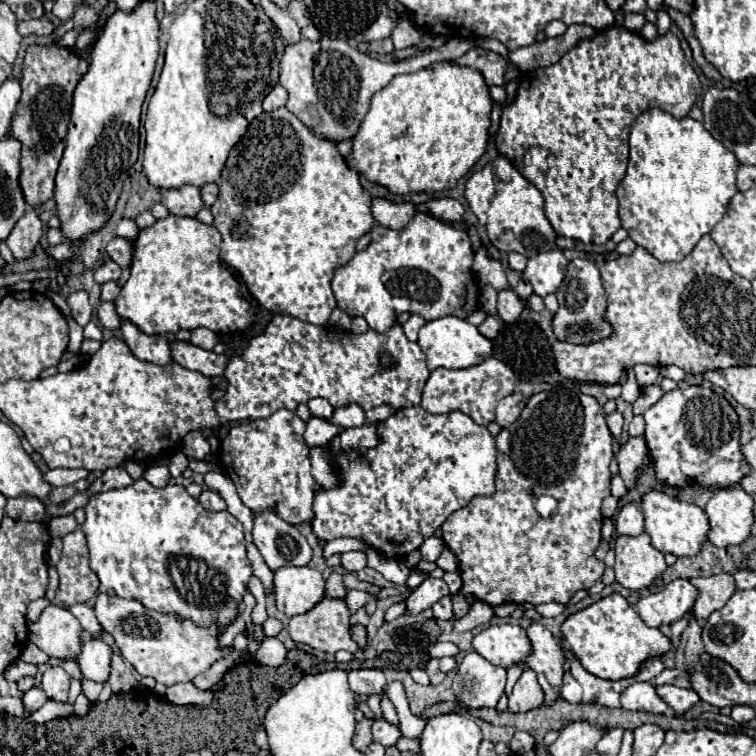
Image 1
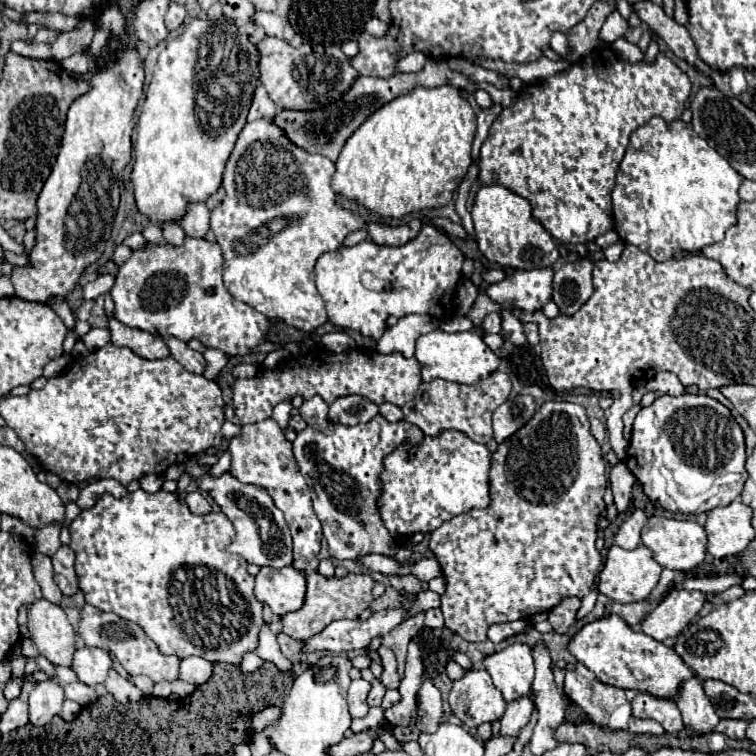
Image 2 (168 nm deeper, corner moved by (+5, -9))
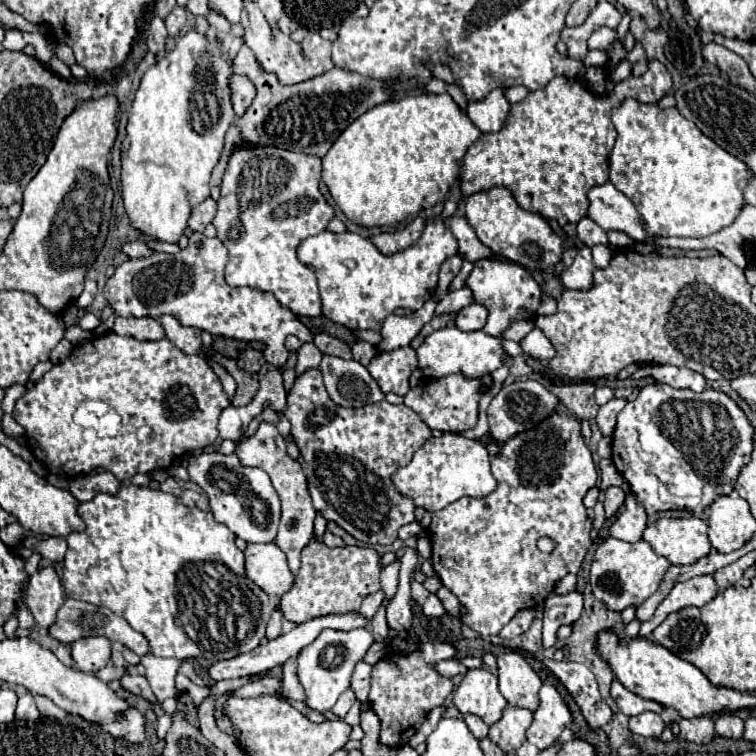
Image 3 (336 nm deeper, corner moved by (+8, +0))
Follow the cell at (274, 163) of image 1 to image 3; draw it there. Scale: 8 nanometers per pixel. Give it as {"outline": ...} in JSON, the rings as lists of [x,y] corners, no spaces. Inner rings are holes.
{"outline":[[[248,142],[234,148],[222,178],[222,196],[212,220],[216,236],[230,252],[226,264],[226,282],[232,288],[248,286],[270,292],[280,306],[298,316],[320,314],[320,294],[316,274],[298,260],[302,240],[326,230],[334,210],[320,194],[322,158],[292,152],[276,146],[252,146]],[[272,168],[272,186],[270,186]],[[248,194],[248,198],[240,196]]]}

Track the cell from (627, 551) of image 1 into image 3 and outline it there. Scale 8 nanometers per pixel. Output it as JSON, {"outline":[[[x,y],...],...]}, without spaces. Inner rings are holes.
{"outline":[[[606,538],[594,554],[590,568],[590,586],[594,596],[602,600],[610,610],[622,612],[626,606],[640,606],[646,598],[650,598],[658,590],[658,584],[664,578],[668,566],[670,562],[664,556],[658,556],[644,540],[630,544],[616,538]]]}

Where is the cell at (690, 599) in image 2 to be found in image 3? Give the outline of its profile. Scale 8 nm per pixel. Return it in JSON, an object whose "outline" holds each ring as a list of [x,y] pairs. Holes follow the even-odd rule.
{"outline":[[[694,576],[686,582],[680,582],[676,584],[670,594],[662,600],[662,604],[656,608],[654,616],[646,622],[642,622],[642,628],[640,628],[640,636],[648,638],[656,626],[660,626],[668,614],[672,612],[680,612],[682,608],[686,606],[704,606],[708,604],[714,596],[716,596],[718,588],[716,588],[716,582],[712,576]]]}

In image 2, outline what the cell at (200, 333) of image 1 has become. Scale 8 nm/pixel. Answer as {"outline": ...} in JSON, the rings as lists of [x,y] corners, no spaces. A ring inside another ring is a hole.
{"outline":[[[207,349],[205,353],[205,361],[207,361],[207,367],[205,367],[205,377],[207,379],[213,379],[213,381],[217,381],[217,377],[219,377],[219,373],[221,373],[221,369],[227,365],[227,355],[223,353],[223,351],[219,351],[219,349]]]}

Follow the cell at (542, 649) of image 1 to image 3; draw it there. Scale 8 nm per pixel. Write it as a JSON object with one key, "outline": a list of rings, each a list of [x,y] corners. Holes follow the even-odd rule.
{"outline":[[[544,684],[540,688],[540,704],[534,712],[534,722],[528,728],[528,742],[538,750],[546,750],[560,738],[560,732],[570,724],[570,720],[570,710],[558,690],[552,684]]]}

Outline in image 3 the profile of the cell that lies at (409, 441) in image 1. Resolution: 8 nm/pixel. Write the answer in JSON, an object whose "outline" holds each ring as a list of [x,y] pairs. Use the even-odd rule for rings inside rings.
{"outline":[[[446,432],[438,438],[428,438],[424,446],[414,454],[412,462],[392,474],[392,482],[402,496],[414,500],[416,508],[424,508],[428,512],[442,510],[444,506],[464,496],[484,498],[496,488],[496,480],[490,472],[486,446],[478,440],[470,440],[462,434],[452,432]]]}

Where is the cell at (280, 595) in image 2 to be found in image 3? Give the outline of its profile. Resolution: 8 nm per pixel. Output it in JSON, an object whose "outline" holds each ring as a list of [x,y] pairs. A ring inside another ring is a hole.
{"outline":[[[248,544],[246,576],[268,596],[280,598],[294,586],[294,574],[288,568],[284,552],[272,544]]]}

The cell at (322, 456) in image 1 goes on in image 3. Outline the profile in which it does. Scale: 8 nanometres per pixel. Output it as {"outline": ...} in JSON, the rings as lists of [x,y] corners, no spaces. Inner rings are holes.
{"outline":[[[314,368],[296,378],[284,416],[290,420],[290,434],[300,448],[298,462],[308,478],[314,508],[328,522],[336,522],[364,544],[384,546],[398,538],[400,526],[414,522],[412,500],[400,498],[390,480],[432,436],[412,408],[392,406],[386,400],[364,408],[336,406],[324,390],[320,370]]]}

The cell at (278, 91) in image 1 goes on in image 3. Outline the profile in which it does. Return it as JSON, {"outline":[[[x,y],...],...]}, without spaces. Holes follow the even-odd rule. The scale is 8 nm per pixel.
{"outline":[[[232,76],[232,102],[236,116],[242,116],[256,98],[256,86],[248,76]]]}

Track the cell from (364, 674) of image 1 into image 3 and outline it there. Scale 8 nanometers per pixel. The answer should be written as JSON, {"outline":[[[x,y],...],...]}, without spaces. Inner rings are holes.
{"outline":[[[348,688],[344,694],[340,694],[340,698],[338,698],[336,706],[332,708],[332,712],[334,712],[334,714],[338,714],[338,716],[346,716],[346,712],[352,708],[352,704],[354,704],[354,702],[356,702],[356,696],[354,696],[352,688]]]}

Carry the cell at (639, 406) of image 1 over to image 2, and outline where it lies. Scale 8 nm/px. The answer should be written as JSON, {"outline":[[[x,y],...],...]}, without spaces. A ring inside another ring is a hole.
{"outline":[[[633,405],[633,407],[623,415],[623,437],[625,437],[625,439],[631,437],[631,425],[633,425],[635,415],[639,413],[639,409],[641,409],[641,405]]]}

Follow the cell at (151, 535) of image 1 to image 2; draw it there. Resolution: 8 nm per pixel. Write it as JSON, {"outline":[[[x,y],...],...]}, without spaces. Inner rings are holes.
{"outline":[[[137,489],[121,499],[103,493],[91,509],[79,513],[69,525],[69,533],[85,603],[137,623],[163,655],[177,655],[179,659],[197,655],[211,663],[239,665],[245,653],[257,649],[257,635],[265,627],[263,605],[253,595],[255,581],[247,573],[247,561],[229,551],[235,529],[223,513],[193,515],[175,493],[165,491],[145,493]]]}

